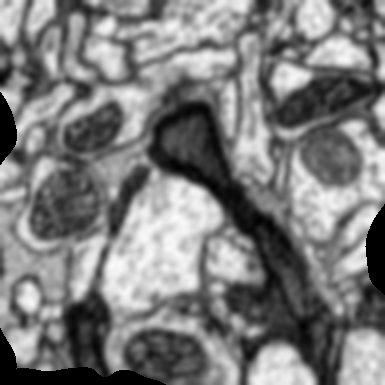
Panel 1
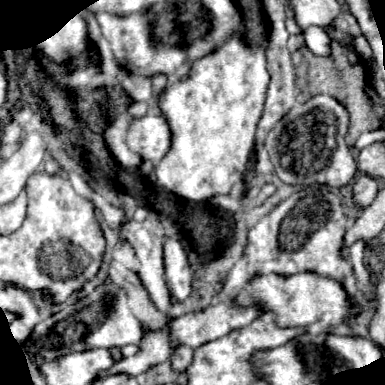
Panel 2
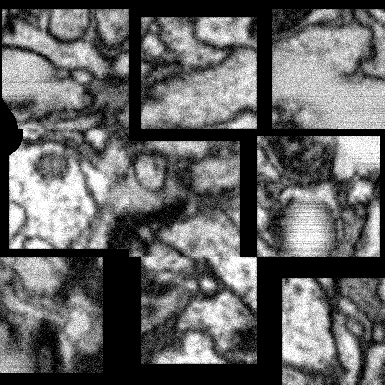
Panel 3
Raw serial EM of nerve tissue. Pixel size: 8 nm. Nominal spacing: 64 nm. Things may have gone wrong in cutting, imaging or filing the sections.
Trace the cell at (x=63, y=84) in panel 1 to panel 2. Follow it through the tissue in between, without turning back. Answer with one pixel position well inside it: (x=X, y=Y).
(x=370, y=223)

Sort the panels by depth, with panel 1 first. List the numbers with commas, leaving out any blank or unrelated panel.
1, 2, 3

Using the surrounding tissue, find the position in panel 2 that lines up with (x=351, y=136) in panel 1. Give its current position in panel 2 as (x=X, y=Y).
(x=53, y=290)

